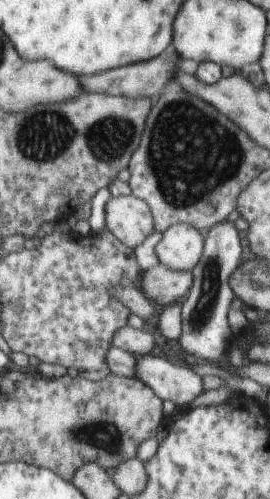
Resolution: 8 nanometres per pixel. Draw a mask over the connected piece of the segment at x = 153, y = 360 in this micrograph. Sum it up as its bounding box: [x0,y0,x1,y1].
[136,355,204,407]

